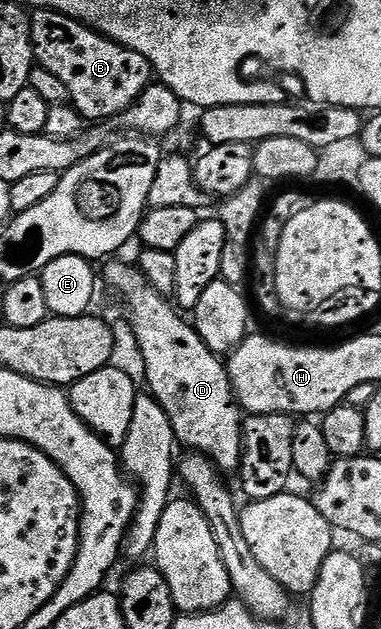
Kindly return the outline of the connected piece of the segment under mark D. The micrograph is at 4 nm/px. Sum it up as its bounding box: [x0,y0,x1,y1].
[106,259,244,475]

